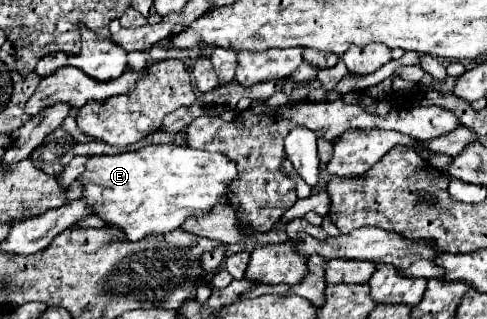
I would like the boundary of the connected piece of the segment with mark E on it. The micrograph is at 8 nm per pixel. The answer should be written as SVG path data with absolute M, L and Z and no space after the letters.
M157 144L129 150L115 156L93 156L85 164L83 176L79 182L85 186L83 198L95 208L95 214L101 216L109 226L121 228L125 238L137 242L149 234L169 234L183 226L187 218L201 218L215 204L227 202L227 188L239 178L237 164L227 160L225 154L195 150L187 144Z

